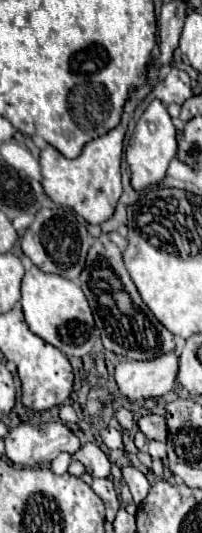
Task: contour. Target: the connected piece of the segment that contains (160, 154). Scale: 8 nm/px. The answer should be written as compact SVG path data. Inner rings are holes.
M153 100L145 112L141 114L131 138L129 138L129 144L127 144L127 150L125 150L125 160L127 160L127 168L131 172L131 186L133 190L141 192L153 184L161 184L161 180L165 178L167 174L167 168L169 168L169 162L177 156L177 140L175 140L175 126L165 110L165 106L157 100Z

